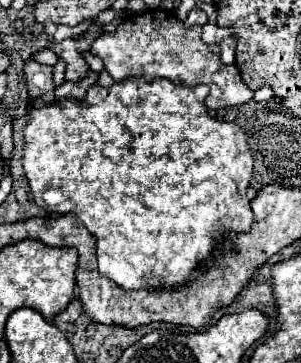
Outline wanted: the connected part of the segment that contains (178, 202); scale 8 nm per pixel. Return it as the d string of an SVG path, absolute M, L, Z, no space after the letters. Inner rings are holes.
M130 78L116 82L110 88L104 88L100 84L94 84L84 100L76 98L64 98L64 100L54 100L50 104L42 100L34 100L34 104L28 106L28 124L24 126L24 156L22 156L22 166L34 196L34 202L50 212L56 214L76 214L82 218L82 224L98 238L98 258L100 258L100 272L112 280L118 280L120 286L128 286L134 290L140 290L144 286L164 286L164 288L174 288L186 282L190 272L206 258L210 258L212 248L216 240L222 240L224 234L228 232L248 232L252 226L252 210L248 208L248 196L246 196L246 186L250 186L252 180L252 154L248 152L248 140L242 128L236 124L220 122L208 116L208 110L204 106L205 98L209 95L210 89L207 85L195 87L176 86L168 80L154 80L146 82L142 78Z

